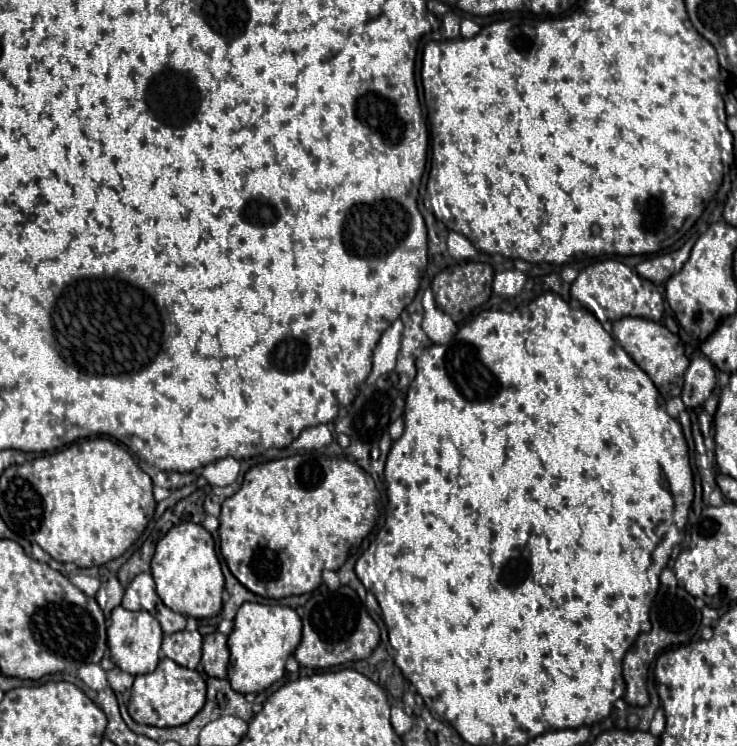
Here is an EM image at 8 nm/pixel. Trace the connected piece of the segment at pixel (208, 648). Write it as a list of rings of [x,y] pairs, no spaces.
[[[212,632],[204,638],[202,646],[202,666],[208,676],[226,678],[228,668],[228,644],[226,636],[220,632]]]

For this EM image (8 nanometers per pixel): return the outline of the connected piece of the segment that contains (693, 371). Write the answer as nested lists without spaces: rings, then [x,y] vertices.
[[[694,356],[686,374],[684,374],[684,390],[682,400],[688,410],[700,406],[716,386],[714,364],[706,356]]]

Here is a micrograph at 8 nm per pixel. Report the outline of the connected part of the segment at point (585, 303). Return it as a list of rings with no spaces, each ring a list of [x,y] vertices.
[[[616,258],[599,261],[598,264],[586,266],[578,278],[572,282],[570,296],[583,307],[590,310],[601,323],[614,322],[624,316],[638,316],[660,322],[664,314],[664,298],[658,292],[656,284],[640,278],[632,268],[628,268]]]

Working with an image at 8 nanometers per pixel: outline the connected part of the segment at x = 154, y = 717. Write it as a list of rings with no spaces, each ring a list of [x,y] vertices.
[[[162,658],[154,672],[136,676],[128,712],[138,724],[160,726],[160,728],[182,726],[202,710],[204,702],[206,702],[206,682],[202,680],[202,676],[196,670],[178,666],[170,658]]]

